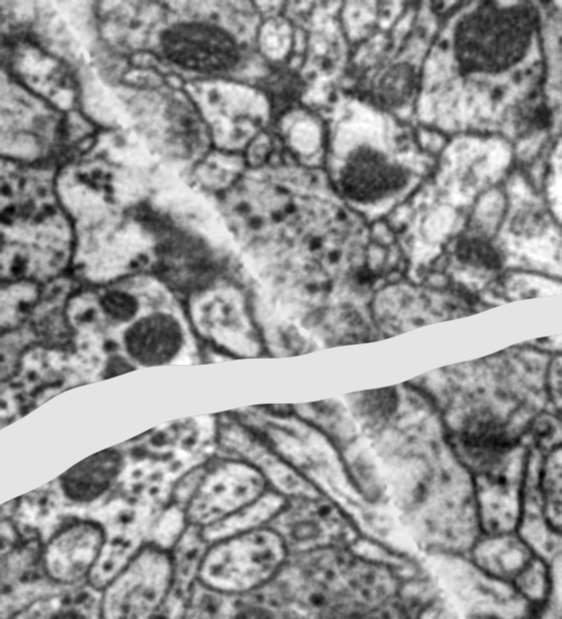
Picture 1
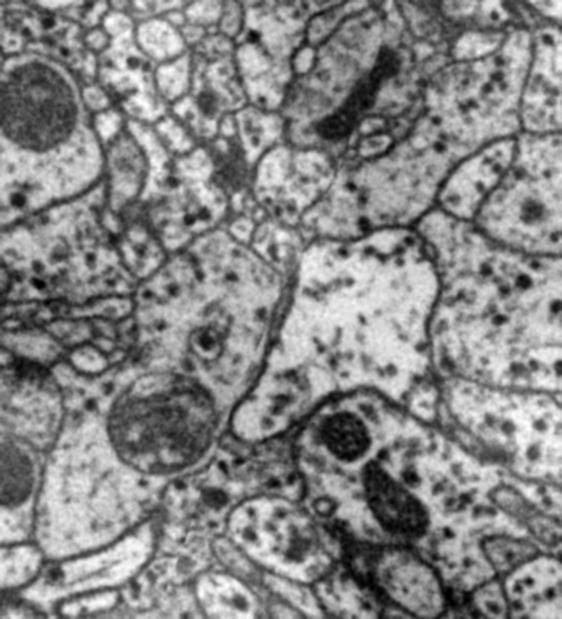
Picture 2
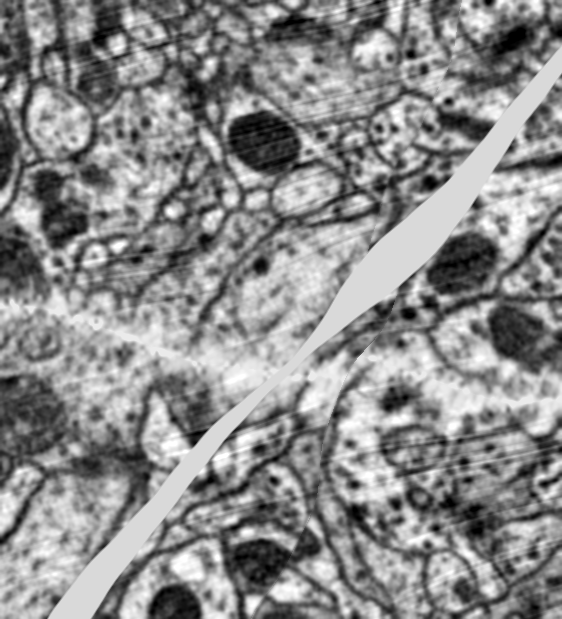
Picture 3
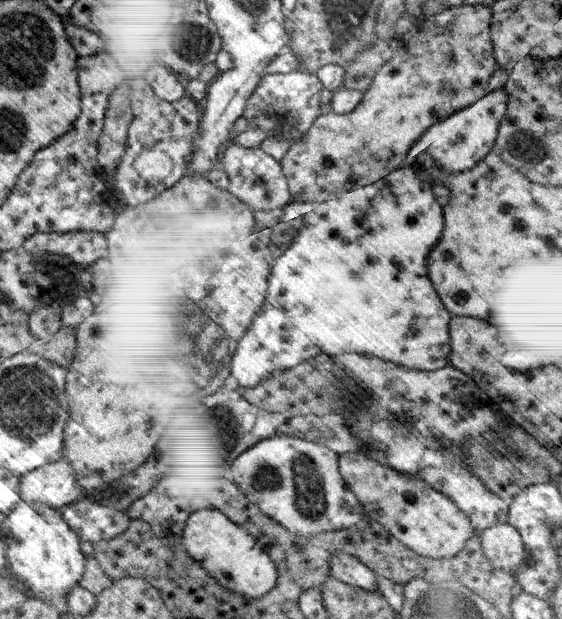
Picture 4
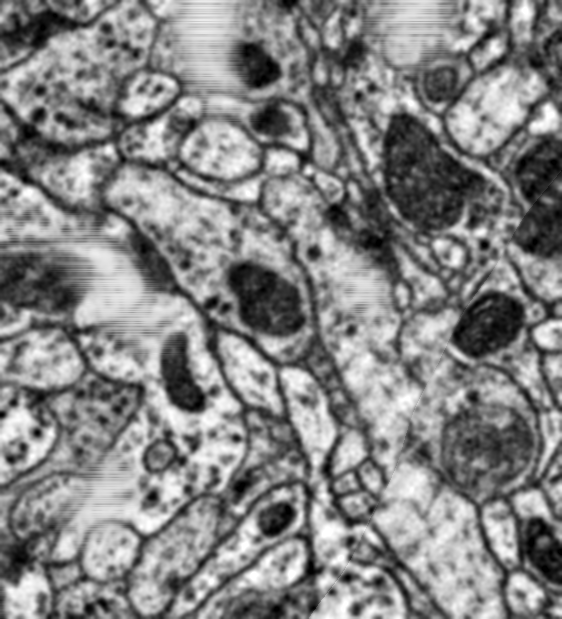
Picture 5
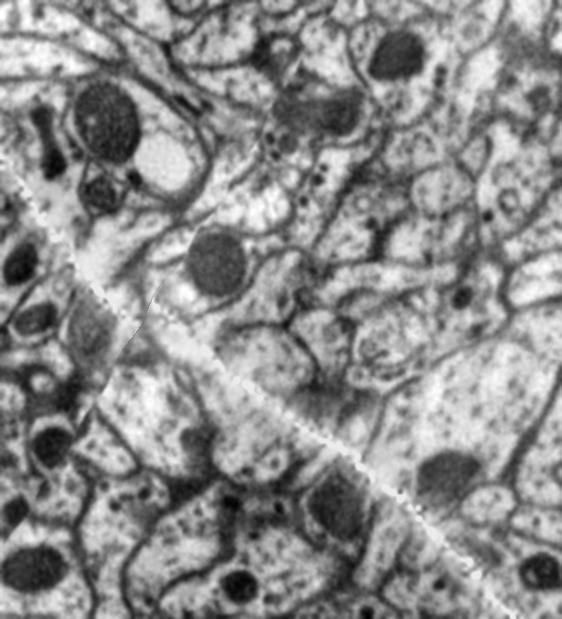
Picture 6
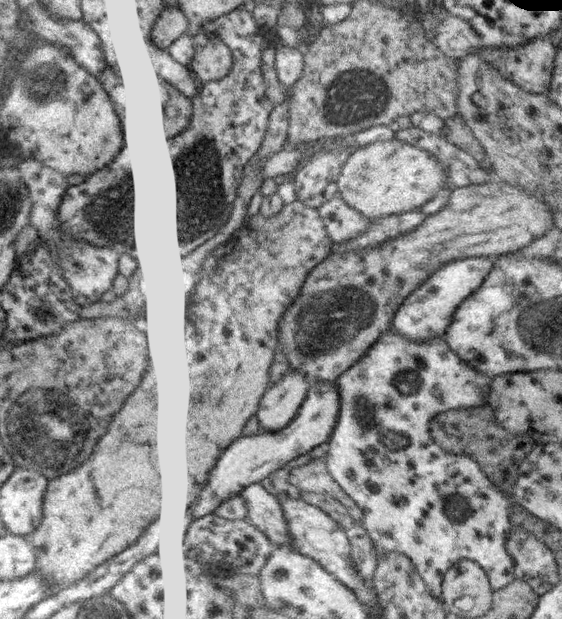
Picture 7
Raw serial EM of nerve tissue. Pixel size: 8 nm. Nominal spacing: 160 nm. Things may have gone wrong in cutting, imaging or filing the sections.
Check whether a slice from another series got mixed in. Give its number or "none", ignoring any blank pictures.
6

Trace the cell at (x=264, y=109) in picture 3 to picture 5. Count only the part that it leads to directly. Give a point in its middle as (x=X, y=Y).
(x=278, y=123)

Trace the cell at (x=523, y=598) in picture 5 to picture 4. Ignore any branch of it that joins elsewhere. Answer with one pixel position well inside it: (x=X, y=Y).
(x=56, y=485)

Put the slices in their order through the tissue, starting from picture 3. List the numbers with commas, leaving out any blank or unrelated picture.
3, 5, 7, 1, 2, 4

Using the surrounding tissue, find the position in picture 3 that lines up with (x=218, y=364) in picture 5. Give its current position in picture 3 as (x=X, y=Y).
(x=354, y=378)

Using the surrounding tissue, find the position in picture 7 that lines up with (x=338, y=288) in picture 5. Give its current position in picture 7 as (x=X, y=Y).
(x=246, y=315)

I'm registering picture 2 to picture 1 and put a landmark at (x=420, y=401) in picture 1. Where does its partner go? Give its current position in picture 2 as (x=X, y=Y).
(x=91, y=432)

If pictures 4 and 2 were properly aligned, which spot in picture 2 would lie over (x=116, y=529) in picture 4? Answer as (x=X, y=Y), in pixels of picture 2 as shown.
(x=93, y=600)

